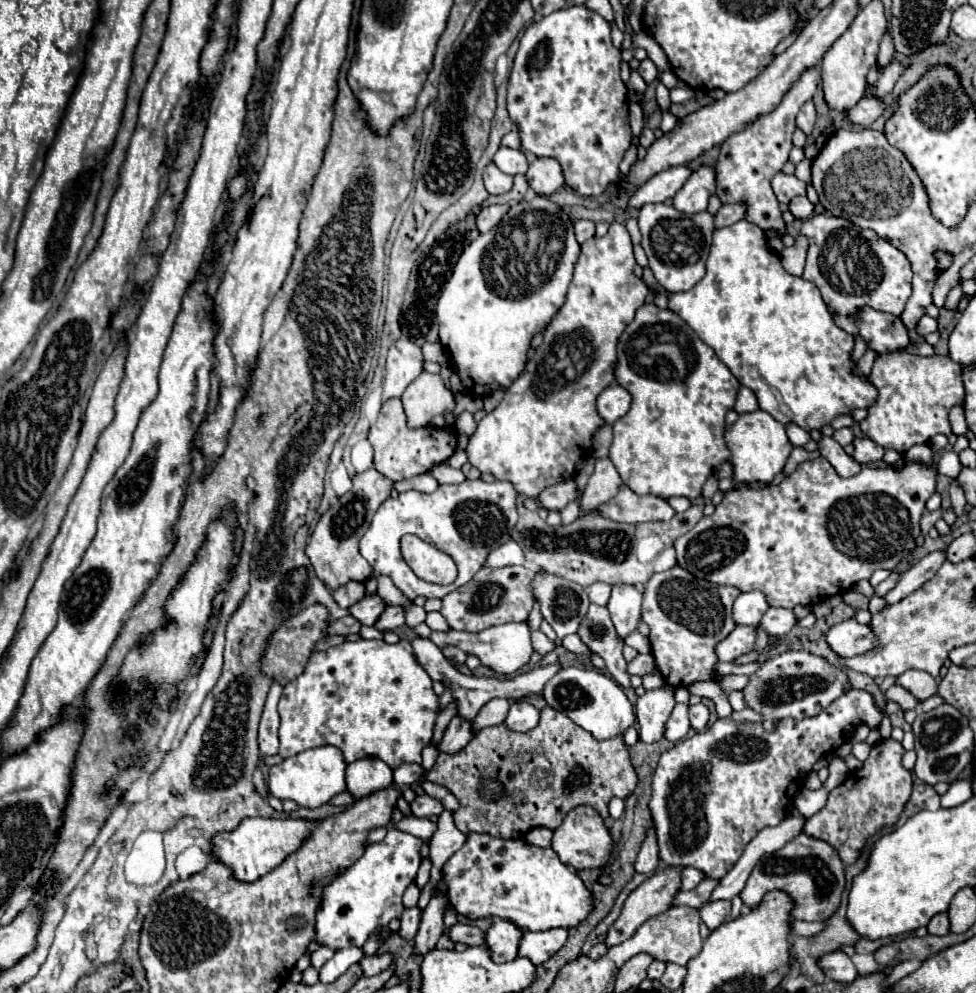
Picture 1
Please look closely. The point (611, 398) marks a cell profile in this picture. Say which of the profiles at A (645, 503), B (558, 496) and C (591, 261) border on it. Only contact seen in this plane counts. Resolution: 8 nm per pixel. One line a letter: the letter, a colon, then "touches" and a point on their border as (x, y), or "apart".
A: apart
B: apart
C: touches (595, 403)

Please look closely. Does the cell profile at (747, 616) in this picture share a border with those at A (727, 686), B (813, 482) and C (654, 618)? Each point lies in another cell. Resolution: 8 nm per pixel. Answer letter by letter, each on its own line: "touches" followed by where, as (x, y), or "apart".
A: apart
B: touches (761, 593)
C: touches (731, 610)

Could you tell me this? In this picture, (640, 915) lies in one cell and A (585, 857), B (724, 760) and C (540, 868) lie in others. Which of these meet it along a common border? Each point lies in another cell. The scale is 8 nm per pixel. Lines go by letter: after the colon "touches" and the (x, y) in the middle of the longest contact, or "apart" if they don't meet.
A: apart
B: touches (675, 866)
C: apart

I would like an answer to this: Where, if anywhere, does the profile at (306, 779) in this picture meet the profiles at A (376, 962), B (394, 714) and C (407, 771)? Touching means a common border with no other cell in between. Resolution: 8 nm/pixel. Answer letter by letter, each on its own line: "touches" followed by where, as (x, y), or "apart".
A: apart
B: touches (319, 746)
C: apart

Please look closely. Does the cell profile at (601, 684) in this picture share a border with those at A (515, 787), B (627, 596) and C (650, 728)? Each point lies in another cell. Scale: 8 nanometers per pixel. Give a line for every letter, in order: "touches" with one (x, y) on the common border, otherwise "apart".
A: touches (581, 726)
B: apart
C: touches (635, 716)

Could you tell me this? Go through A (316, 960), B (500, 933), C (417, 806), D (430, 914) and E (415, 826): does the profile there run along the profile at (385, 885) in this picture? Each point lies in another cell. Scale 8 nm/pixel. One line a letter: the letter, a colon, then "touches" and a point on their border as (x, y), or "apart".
A: touches (327, 947)
B: apart
C: apart
D: apart
E: touches (407, 832)

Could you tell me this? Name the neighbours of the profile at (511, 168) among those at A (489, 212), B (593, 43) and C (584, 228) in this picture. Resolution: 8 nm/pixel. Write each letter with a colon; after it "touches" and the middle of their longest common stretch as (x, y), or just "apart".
A: apart
B: touches (525, 153)
C: apart

